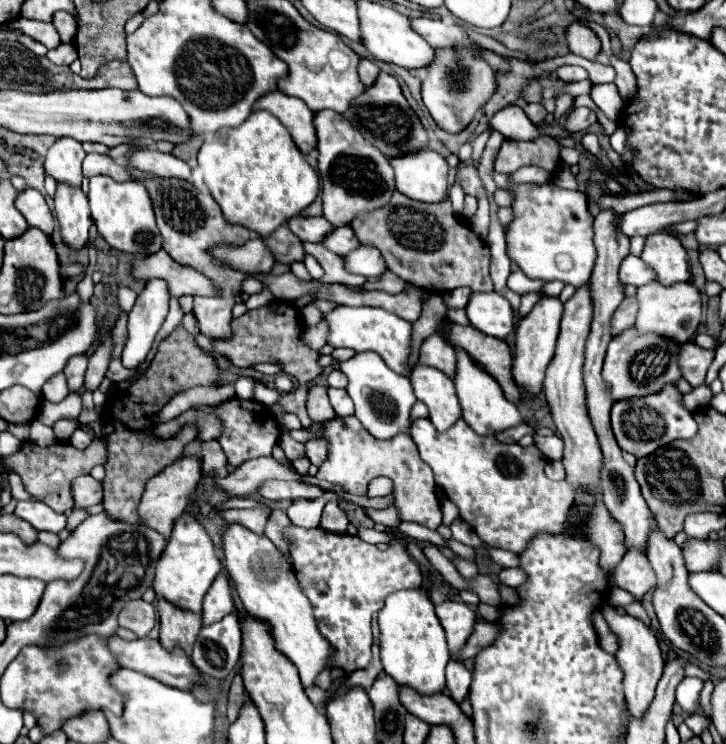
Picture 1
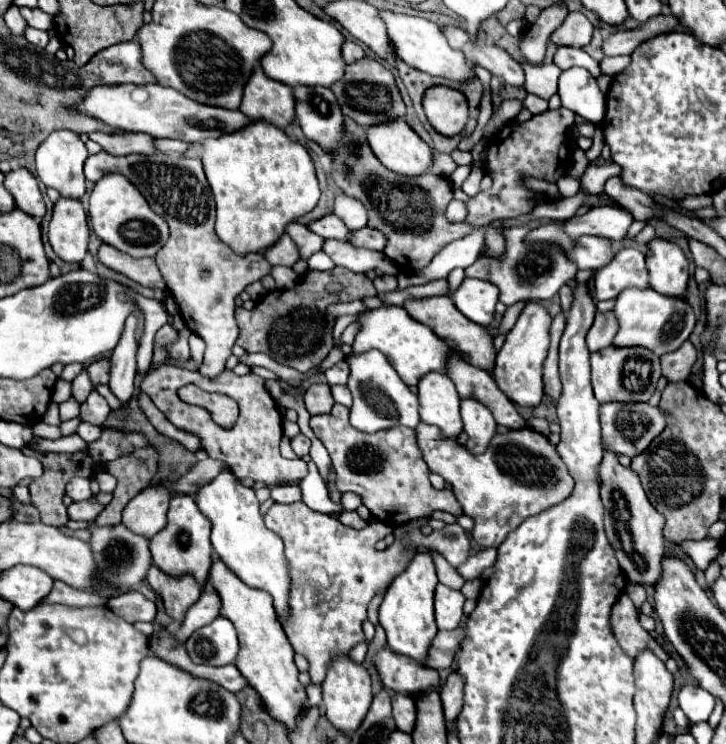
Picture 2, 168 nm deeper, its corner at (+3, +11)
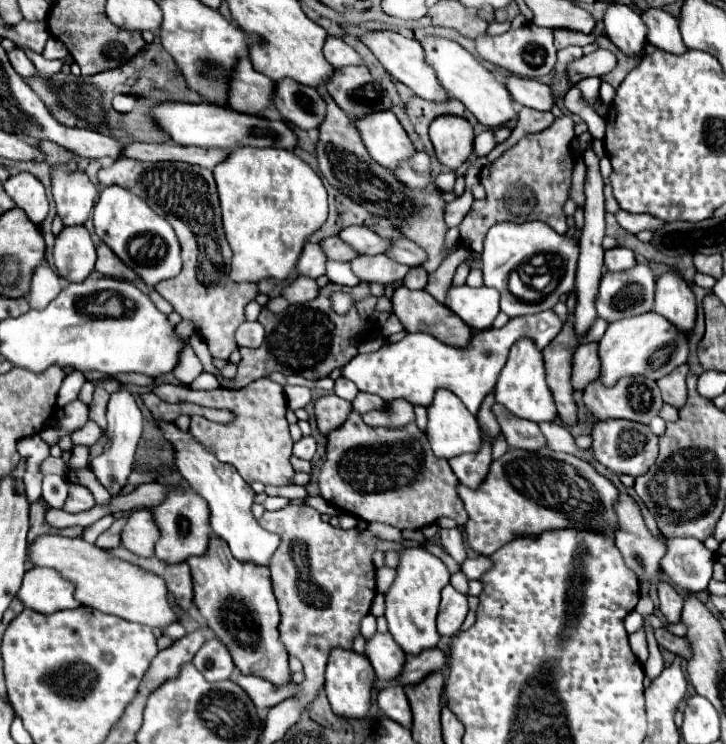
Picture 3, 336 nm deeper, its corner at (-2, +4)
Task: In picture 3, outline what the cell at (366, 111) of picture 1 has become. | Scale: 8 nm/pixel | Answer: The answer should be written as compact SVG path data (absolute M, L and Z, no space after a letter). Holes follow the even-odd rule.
M366 65L336 69L332 81L326 83L326 89L350 119L392 109L388 93L370 75Z

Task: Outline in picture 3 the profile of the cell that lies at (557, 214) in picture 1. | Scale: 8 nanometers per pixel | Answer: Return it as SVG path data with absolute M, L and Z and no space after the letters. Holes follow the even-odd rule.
M614 247L604 253L604 267L608 271L626 271L636 265L634 253L626 247Z

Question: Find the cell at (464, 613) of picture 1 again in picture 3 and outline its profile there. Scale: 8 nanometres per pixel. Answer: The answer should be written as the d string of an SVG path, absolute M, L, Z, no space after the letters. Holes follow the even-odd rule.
M446 585L442 589L442 603L438 613L438 633L452 637L460 631L464 617L468 613L468 601L466 595L458 593L452 585Z

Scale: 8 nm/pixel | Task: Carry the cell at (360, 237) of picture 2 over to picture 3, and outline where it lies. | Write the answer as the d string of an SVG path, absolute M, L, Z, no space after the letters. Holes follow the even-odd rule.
M404 237L390 239L390 251L386 251L386 255L408 267L418 267L426 259L426 253L416 243L412 243Z

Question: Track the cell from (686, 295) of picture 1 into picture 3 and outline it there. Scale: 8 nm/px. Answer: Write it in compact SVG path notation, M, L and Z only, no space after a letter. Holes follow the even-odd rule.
M648 311L646 315L632 315L630 319L610 323L604 337L600 339L600 361L602 361L600 377L604 385L614 385L618 379L626 375L646 375L650 379L660 379L670 371L674 371L676 367L680 367L682 363L686 363L686 359L688 359L688 335L682 335L666 317L658 315L656 311Z

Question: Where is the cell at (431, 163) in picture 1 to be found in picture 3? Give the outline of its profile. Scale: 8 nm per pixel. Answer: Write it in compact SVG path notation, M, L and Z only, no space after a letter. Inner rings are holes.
M382 111L356 119L354 125L358 127L372 159L390 171L394 171L398 163L408 161L416 155L416 147L412 145L410 137L392 111Z

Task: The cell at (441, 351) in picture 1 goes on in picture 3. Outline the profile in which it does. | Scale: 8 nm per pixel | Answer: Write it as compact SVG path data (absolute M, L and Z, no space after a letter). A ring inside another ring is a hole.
M500 403L492 405L492 413L496 415L496 421L498 421L498 425L508 441L508 447L536 451L536 449L542 449L546 445L546 439L540 433L536 423L508 413L506 407L502 407Z

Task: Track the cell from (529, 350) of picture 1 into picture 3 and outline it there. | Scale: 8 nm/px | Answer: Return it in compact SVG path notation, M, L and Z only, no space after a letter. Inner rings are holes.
M522 337L510 349L508 361L496 381L496 401L502 403L508 411L512 411L516 417L530 419L534 423L552 421L556 417L556 403L544 381L544 357L542 357L542 351L534 347L532 339Z

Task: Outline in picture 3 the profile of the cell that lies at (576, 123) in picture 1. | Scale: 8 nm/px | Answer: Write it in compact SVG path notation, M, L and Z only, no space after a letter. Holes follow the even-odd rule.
M568 115L556 117L556 121L548 129L526 135L514 147L504 151L496 161L482 169L480 183L486 189L486 199L474 201L472 209L464 217L464 223L458 225L460 239L468 249L480 253L486 231L500 221L544 221L558 233L568 231L568 223L564 223L564 203L568 199L572 183L574 137L574 121Z

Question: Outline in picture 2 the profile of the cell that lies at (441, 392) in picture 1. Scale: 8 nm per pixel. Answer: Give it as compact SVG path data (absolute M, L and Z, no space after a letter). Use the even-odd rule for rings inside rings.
M429 372L419 380L419 414L421 422L433 424L441 430L443 438L457 438L463 432L459 416L459 394L449 376Z

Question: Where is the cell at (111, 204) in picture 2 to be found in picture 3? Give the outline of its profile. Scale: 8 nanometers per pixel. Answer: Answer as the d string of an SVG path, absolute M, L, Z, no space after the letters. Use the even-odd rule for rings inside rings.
M112 185L106 187L96 205L94 205L94 231L96 235L134 271L142 277L146 285L156 285L164 279L170 279L180 273L180 245L176 239L174 229L168 221L156 215L140 197L132 195L130 191Z

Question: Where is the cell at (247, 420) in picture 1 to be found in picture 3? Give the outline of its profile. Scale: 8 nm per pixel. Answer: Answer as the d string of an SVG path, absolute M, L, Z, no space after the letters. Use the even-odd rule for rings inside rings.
M268 377L256 379L248 387L242 389L212 389L212 391L194 391L184 385L154 385L152 393L158 395L166 403L196 403L196 405L206 405L206 407L218 407L218 409L232 409L236 413L236 419L228 425L222 423L212 423L204 417L190 417L190 429L188 433L202 443L206 449L212 449L216 459L222 463L232 463L242 479L246 483L260 481L264 485L290 485L296 471L290 467L290 455L286 451L292 451L292 437L288 433L288 423L286 423L286 397L284 397L284 387L270 381Z

